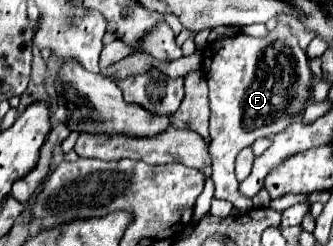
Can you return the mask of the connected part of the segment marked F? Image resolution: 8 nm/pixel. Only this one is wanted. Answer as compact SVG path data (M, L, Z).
M280 22L266 38L252 38L246 34L228 36L218 42L210 42L204 50L204 72L210 88L210 138L212 138L212 180L214 180L214 198L222 198L234 204L240 212L252 208L252 200L238 196L238 180L234 176L234 160L236 154L244 148L254 144L254 140L262 136L272 136L284 132L306 108L312 98L312 84L314 76L308 66L308 58L304 50L298 46L298 40L290 34L290 28Z

